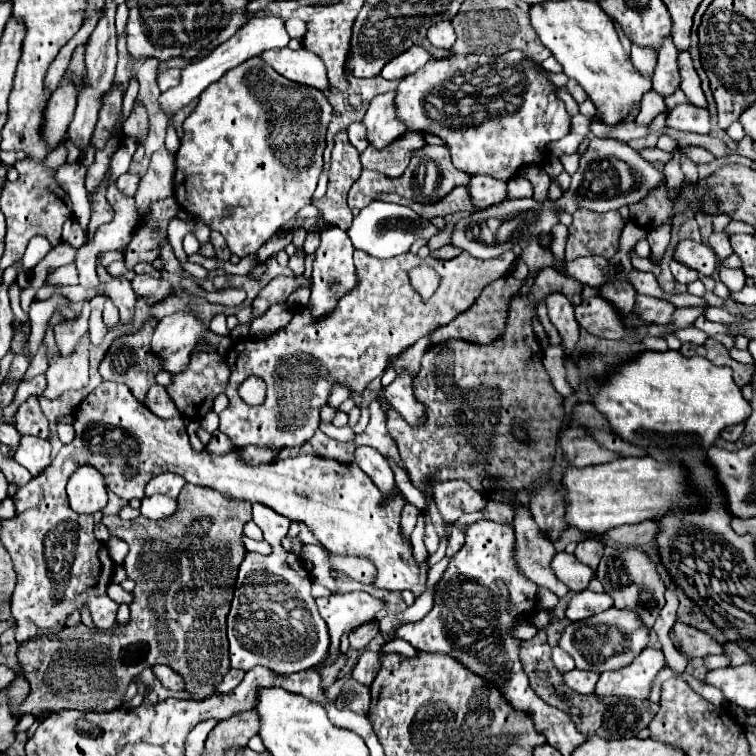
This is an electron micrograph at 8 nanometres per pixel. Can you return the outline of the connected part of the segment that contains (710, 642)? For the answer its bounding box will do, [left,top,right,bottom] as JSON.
[674,622,724,658]

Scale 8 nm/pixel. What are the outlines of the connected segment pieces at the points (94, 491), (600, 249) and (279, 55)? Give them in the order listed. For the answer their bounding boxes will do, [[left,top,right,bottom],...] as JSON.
[[68,466,108,514],[566,208,624,262],[262,48,328,92]]

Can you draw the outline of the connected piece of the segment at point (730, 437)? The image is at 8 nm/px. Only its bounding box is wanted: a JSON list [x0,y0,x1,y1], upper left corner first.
[720,424,744,442]

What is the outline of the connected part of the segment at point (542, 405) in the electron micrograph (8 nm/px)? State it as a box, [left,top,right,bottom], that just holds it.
[386,266,584,496]

